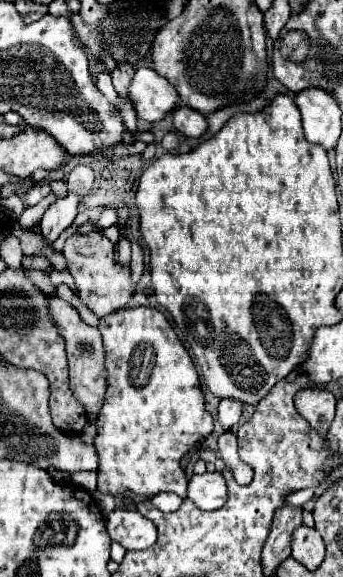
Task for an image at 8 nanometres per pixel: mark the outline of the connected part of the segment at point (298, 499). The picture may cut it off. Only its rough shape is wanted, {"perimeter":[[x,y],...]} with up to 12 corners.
{"perimeter":[[313,489],[287,493],[285,503],[303,505],[313,497]]}

